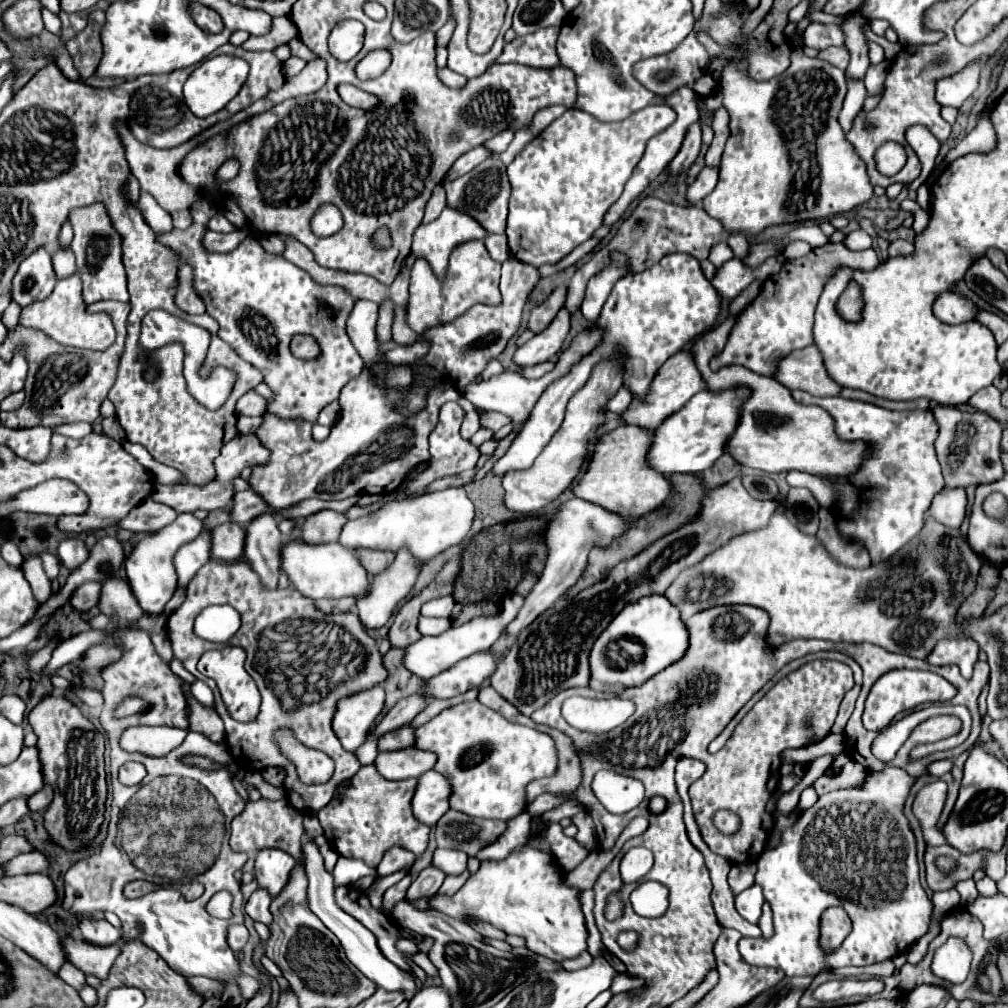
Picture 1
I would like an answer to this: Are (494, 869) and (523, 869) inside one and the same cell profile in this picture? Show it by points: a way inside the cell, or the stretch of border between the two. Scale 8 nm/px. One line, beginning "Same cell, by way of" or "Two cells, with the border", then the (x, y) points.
Same cell, by way of (518, 876)

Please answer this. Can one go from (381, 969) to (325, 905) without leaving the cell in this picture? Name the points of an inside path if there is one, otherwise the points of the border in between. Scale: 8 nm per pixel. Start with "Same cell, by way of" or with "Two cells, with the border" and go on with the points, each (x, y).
Same cell, by way of (372, 953), (360, 933)

